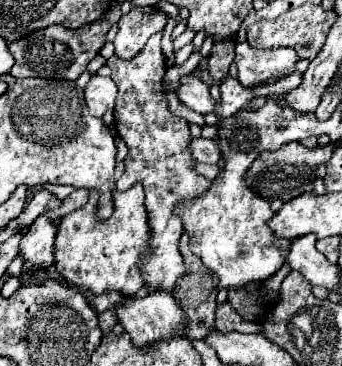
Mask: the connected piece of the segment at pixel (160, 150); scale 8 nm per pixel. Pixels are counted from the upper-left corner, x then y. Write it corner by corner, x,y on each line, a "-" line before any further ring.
162,32
152,34
146,42
144,50
130,60
108,58
106,66
112,70
112,80
118,84
118,100
114,108
114,124
120,138
128,146
126,156
126,172
116,182
116,190
128,190
134,182
142,180
146,192
146,210
152,230
152,256
148,256
140,268
144,280
154,290
172,290
178,276
184,272
184,260
178,250
178,238
184,228
178,216
174,216
174,208
178,204
188,202
190,198
202,194
210,184
204,176
198,176
192,170
192,154
188,148
190,130
188,122
174,116
168,110
168,102
162,94
162,78
166,74
166,58
160,48

